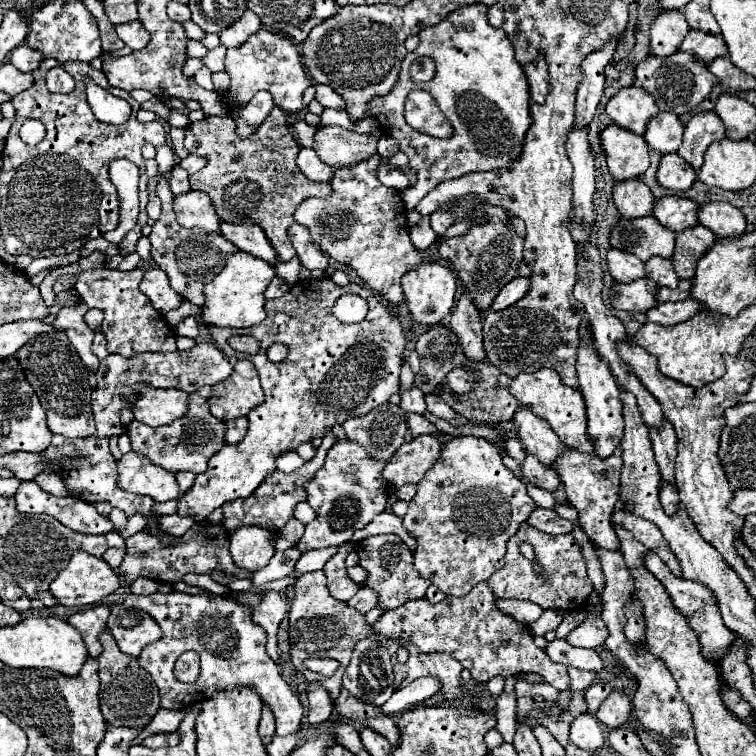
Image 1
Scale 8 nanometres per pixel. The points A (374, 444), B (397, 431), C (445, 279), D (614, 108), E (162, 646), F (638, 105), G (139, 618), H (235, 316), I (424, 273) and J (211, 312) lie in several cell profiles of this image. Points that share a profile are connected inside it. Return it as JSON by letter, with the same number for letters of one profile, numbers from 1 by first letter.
{"A":1,"B":1,"C":2,"D":3,"E":4,"F":3,"G":5,"H":6,"I":2,"J":6}

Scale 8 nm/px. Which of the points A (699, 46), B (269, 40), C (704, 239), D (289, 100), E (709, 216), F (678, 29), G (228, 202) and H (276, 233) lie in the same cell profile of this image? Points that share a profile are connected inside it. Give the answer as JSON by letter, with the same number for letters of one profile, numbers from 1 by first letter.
{"A":1,"B":2,"C":3,"D":2,"E":4,"F":5,"G":6,"H":6}

